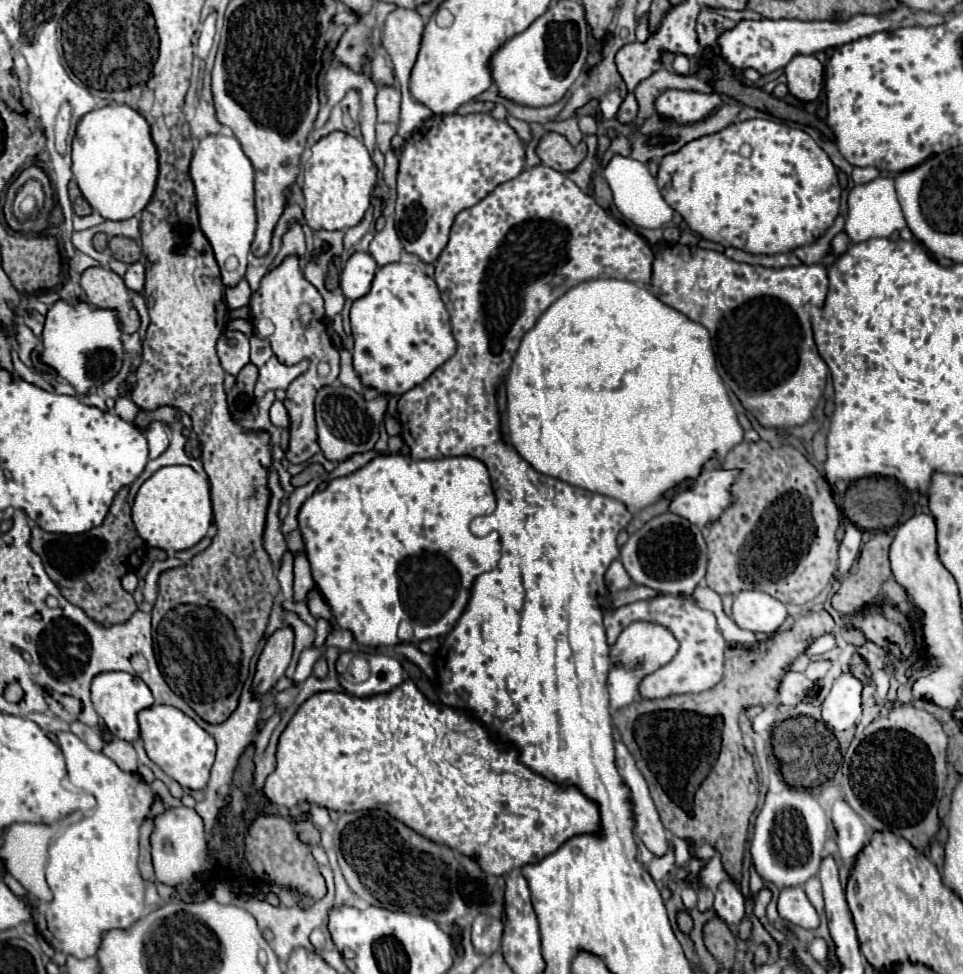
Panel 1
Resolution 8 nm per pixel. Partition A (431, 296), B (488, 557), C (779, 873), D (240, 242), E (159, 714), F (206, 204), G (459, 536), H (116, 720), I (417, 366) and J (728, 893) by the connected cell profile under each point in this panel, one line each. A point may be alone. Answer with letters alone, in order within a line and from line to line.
A I
B G
C
D F
E
H
J

